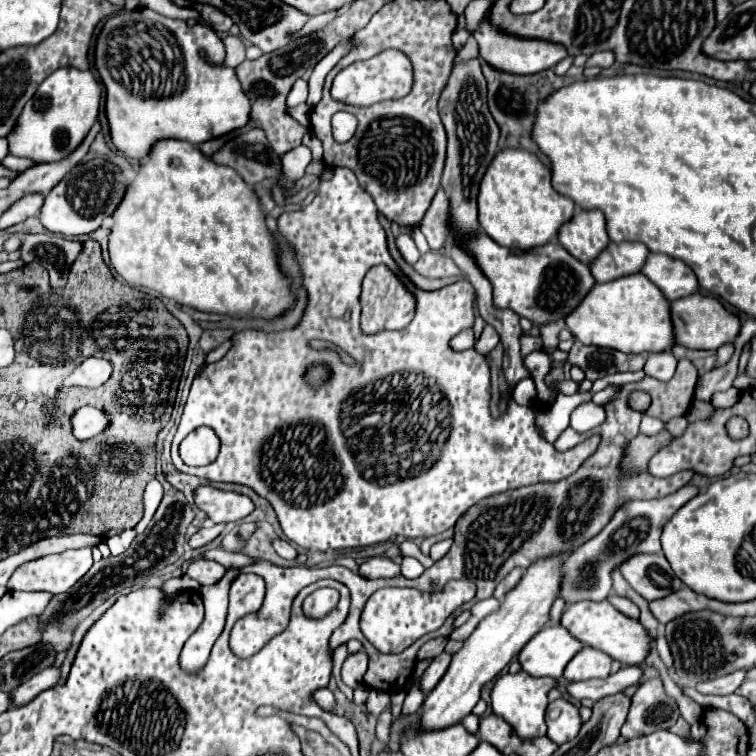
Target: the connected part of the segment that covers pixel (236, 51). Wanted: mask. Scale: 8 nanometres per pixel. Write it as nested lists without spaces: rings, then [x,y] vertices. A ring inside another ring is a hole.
[[[228,35],[224,39],[224,47],[226,47],[226,59],[224,59],[224,65],[226,67],[238,67],[246,57],[244,57],[244,43],[238,39],[238,37],[232,37]]]

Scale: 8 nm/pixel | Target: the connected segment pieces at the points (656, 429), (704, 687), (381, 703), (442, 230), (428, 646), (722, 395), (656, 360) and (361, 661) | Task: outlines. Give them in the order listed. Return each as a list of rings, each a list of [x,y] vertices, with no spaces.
[[[644,417],[642,425],[640,425],[640,433],[644,435],[658,435],[664,429],[664,423],[660,419],[654,417]]]
[[[736,671],[736,673],[726,675],[726,677],[718,677],[712,681],[698,683],[696,689],[700,693],[706,693],[706,695],[728,695],[740,687],[740,683],[744,681],[744,675],[746,675],[746,671]]]
[[[370,691],[370,697],[366,701],[366,707],[368,711],[374,715],[374,717],[380,717],[380,713],[390,705],[390,695],[384,693],[384,691]]]
[[[442,189],[436,193],[436,199],[420,221],[420,229],[430,249],[442,249],[448,239],[448,199]]]
[[[438,637],[438,639],[430,639],[428,643],[424,643],[418,651],[418,659],[434,659],[436,655],[440,655],[444,651],[446,645],[446,637]]]
[[[731,387],[725,392],[715,393],[712,397],[711,404],[718,408],[728,408],[734,405],[740,397],[740,390]]]
[[[664,351],[664,355],[650,355],[644,365],[644,371],[658,381],[670,381],[676,371],[676,363],[676,357],[670,351]]]
[[[364,649],[354,653],[354,655],[348,655],[348,659],[342,665],[342,681],[348,687],[356,689],[356,687],[362,685],[366,669],[368,669],[368,655],[366,655]]]

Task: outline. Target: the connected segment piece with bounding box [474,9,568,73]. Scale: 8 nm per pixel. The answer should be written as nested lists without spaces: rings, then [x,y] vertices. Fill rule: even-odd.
[[[488,9],[482,21],[478,23],[478,27],[474,29],[474,37],[480,47],[480,57],[492,63],[492,67],[500,67],[502,71],[516,71],[516,73],[536,73],[536,71],[554,67],[558,61],[562,61],[568,55],[566,47],[560,43],[552,43],[544,39],[528,39],[528,37],[518,37],[518,35],[500,31],[500,27],[492,23],[490,15],[492,11]]]

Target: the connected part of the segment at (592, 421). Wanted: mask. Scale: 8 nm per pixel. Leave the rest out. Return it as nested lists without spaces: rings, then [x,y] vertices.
[[[582,403],[570,415],[570,427],[578,433],[586,433],[606,421],[606,409],[596,403]]]

